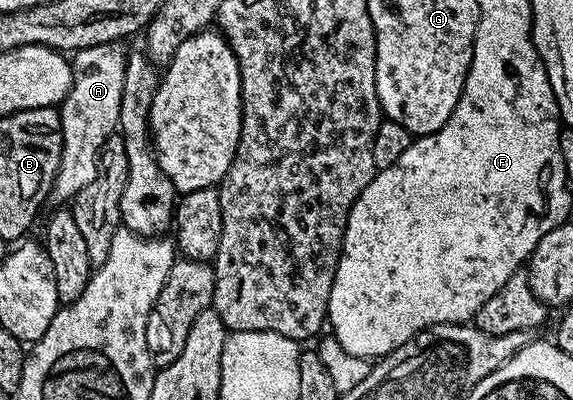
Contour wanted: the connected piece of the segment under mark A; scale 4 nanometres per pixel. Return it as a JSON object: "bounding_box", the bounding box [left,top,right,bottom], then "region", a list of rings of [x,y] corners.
{"bounding_box":[50,41,129,204],"region":[[[119,41],[106,42],[98,44],[94,48],[82,48],[71,55],[72,87],[68,89],[67,96],[58,107],[60,131],[62,132],[62,156],[50,195],[53,203],[55,201],[56,204],[71,203],[76,194],[82,192],[82,188],[86,188],[86,184],[90,184],[90,180],[94,180],[94,176],[98,172],[98,156],[102,144],[106,144],[110,135],[117,133],[120,125],[120,109],[122,108],[122,84],[126,80],[126,60],[129,55],[129,51],[123,50],[121,46],[123,45]]]}

